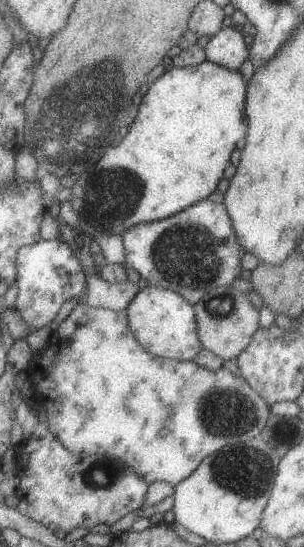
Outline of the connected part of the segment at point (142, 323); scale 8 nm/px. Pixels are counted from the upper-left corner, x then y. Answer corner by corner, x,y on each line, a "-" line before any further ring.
154,285
141,289
126,309
128,323
138,343
154,357
193,360
202,349
193,305
175,291

